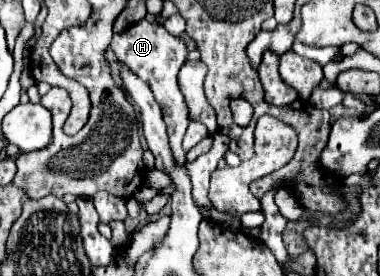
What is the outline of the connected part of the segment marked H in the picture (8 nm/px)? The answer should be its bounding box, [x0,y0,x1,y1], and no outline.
[110,20,188,166]

